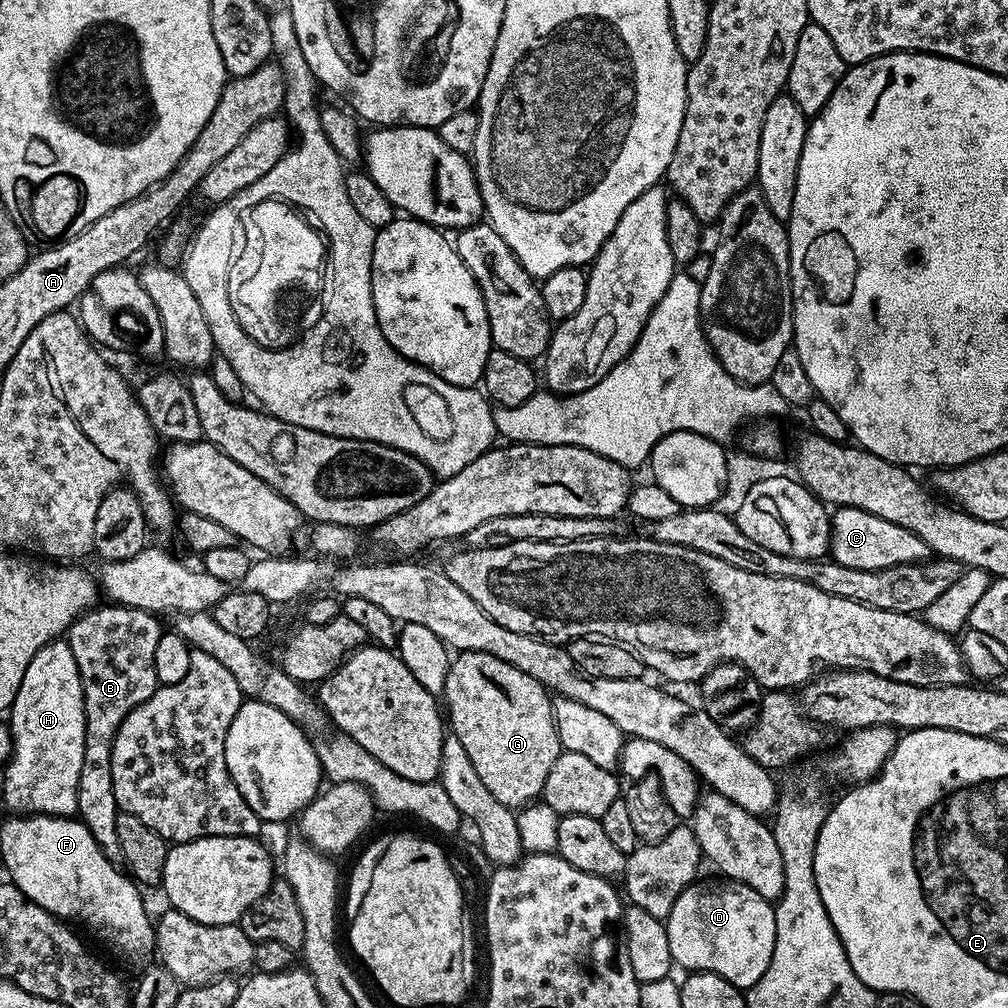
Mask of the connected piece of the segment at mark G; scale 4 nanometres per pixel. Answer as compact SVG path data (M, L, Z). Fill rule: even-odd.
M461 652L448 665L446 686L442 693L442 700L446 705L446 720L450 725L451 735L456 736L458 742L462 742L462 747L465 748L466 754L470 754L470 762L474 762L474 770L478 770L478 778L482 778L486 790L490 790L490 794L494 794L494 798L498 798L498 802L502 802L507 808L519 810L531 805L543 793L546 774L550 774L550 766L554 766L554 762L558 759L562 751L560 739L558 738L558 730L556 729L554 700L548 689L538 683L534 678L530 678L530 674L522 674L522 670L510 666L510 662L502 662L502 658L494 658L494 654Z

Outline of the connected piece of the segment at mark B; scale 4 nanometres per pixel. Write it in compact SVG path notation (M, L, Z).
M97 606L82 613L66 633L66 643L78 662L78 674L84 691L86 738L82 754L82 774L78 774L78 818L94 834L94 840L114 862L123 861L122 846L118 846L118 814L121 812L114 798L114 770L112 751L114 740L126 714L158 687L154 674L154 654L162 631L157 617L141 608Z

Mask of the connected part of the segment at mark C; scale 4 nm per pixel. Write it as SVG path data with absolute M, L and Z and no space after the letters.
M836 508L831 518L830 556L842 566L854 566L854 570L886 570L890 566L918 564L929 559L930 549L918 534L894 522L886 522L886 518L878 518L878 514L857 508Z

